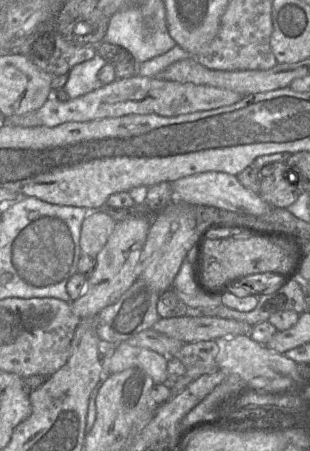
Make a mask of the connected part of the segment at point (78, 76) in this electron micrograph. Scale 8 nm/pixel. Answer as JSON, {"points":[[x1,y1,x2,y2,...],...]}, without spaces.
{"points":[[96,54,91,60,75,65,63,87,70,99,104,86,98,78,98,72,105,64,106,61,99,54]]}

